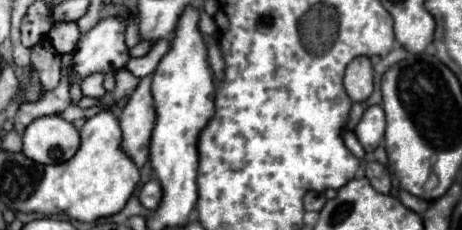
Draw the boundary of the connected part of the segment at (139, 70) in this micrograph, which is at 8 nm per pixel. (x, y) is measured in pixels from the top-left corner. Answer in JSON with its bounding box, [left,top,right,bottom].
[126,38,170,78]

